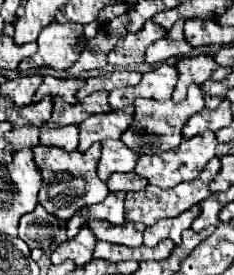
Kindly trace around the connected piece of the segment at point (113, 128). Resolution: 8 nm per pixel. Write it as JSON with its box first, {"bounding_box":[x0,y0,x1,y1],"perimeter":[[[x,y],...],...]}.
{"bounding_box":[78,110,132,152],"perimeter":[[[114,110],[108,114],[98,114],[86,118],[78,128],[80,128],[80,142],[78,142],[78,152],[84,152],[88,146],[94,142],[102,142],[104,138],[114,138],[118,140],[122,132],[132,124],[132,114],[124,110]]]}

